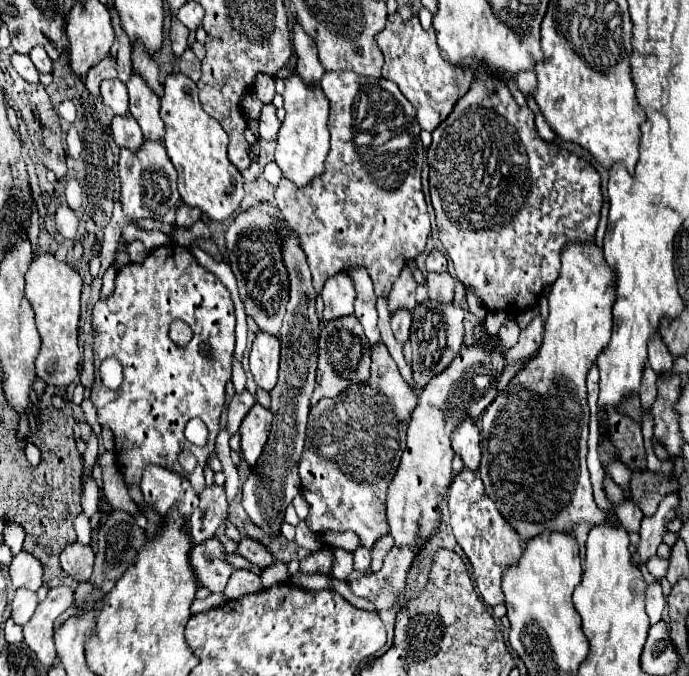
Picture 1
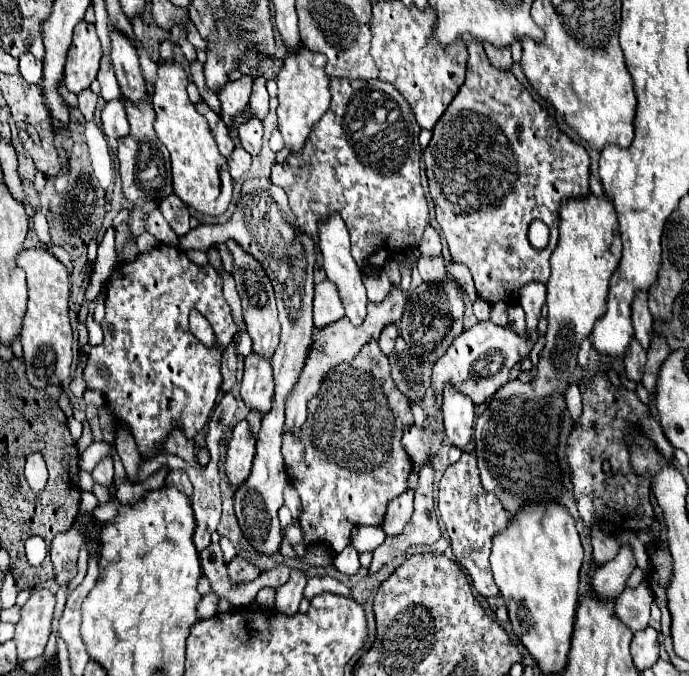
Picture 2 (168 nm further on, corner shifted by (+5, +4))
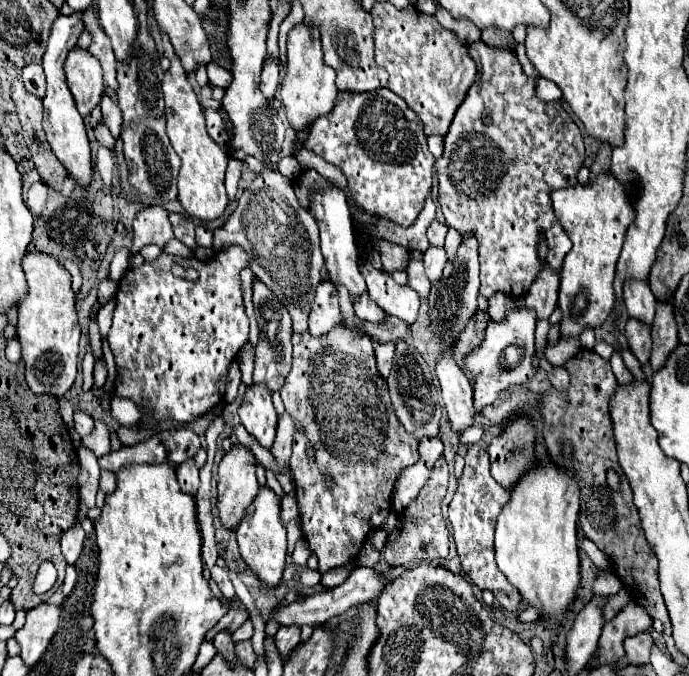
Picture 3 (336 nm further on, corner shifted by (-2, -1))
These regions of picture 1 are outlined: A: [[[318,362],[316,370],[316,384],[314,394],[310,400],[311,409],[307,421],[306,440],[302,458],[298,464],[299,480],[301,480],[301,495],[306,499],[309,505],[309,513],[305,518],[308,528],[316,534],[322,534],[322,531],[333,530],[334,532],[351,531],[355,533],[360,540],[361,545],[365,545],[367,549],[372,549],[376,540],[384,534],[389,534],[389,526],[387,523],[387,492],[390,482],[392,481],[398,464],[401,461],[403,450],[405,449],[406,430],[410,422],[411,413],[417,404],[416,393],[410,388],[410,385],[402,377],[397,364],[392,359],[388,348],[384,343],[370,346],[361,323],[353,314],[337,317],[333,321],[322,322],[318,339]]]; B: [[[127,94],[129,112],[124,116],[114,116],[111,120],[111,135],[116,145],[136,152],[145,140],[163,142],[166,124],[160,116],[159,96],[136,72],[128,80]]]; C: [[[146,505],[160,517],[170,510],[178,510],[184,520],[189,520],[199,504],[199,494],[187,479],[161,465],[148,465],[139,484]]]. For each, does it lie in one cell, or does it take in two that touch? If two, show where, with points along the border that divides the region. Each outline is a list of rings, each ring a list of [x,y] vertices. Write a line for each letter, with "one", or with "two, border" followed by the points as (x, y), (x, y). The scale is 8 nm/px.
A: two, border (372, 346), (366, 382), (350, 385), (336, 396), (323, 397), (311, 406)
B: two, border (129, 111), (138, 125), (145, 139)
C: one

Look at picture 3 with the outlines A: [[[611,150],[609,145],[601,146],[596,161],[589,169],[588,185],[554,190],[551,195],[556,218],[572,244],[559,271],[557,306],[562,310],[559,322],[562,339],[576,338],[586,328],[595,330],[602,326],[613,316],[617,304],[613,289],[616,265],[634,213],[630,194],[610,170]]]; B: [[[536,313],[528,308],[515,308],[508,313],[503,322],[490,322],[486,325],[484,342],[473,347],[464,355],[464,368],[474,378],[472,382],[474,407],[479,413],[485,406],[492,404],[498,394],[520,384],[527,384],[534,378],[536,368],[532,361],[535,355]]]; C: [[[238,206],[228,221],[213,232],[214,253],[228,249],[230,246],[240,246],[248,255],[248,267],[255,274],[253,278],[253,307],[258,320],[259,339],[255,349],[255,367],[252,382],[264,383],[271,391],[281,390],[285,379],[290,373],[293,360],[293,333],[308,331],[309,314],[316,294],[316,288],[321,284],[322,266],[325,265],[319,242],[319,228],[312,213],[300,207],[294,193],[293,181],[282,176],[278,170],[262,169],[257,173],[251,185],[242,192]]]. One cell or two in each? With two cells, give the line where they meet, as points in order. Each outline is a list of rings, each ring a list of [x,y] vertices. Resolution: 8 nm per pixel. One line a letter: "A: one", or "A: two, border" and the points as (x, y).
A: one
B: one
C: two, border (255, 277), (272, 292), (287, 310), (291, 319), (292, 333)

